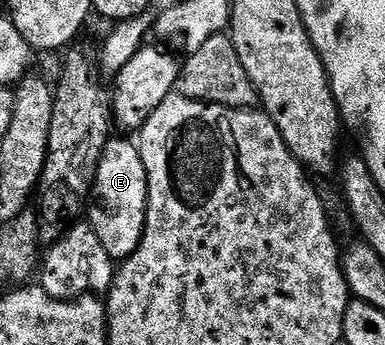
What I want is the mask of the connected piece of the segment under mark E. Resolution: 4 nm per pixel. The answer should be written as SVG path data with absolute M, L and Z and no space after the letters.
M108 139L94 165L94 176L95 209L89 220L112 261L122 262L137 250L147 225L147 171L138 143L134 139Z

